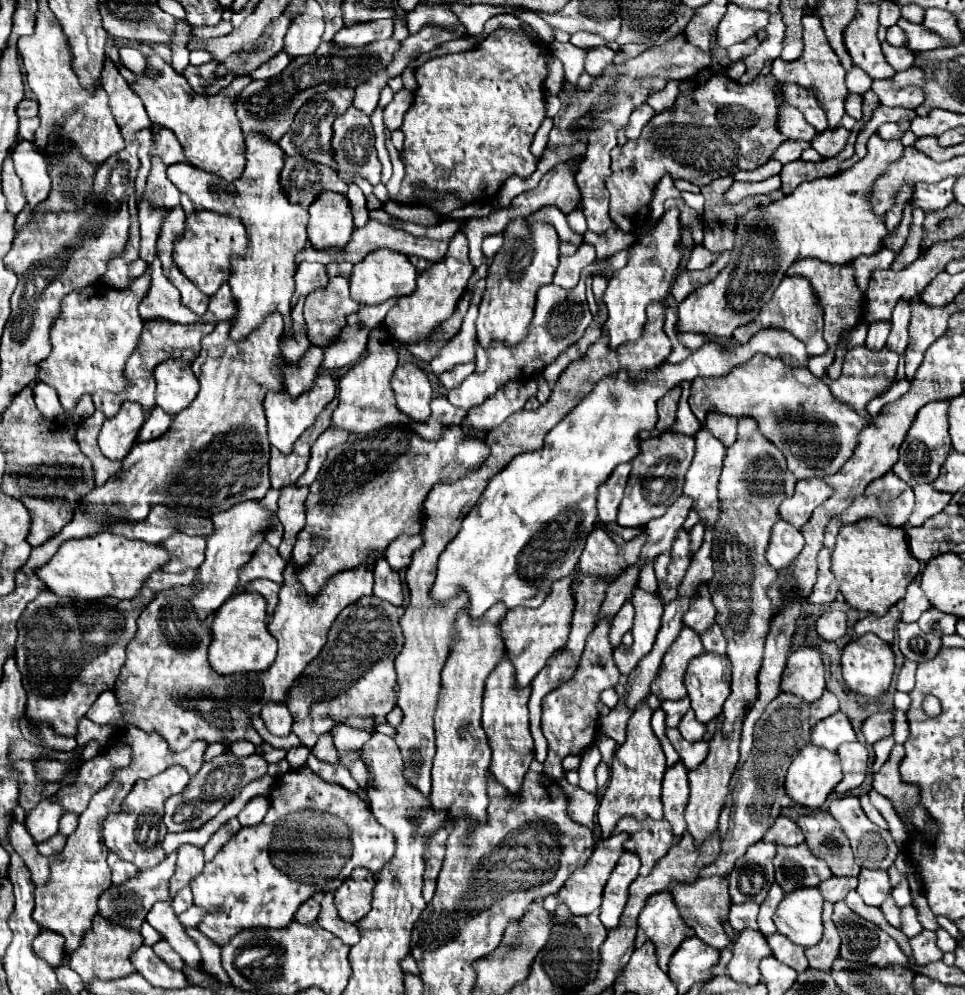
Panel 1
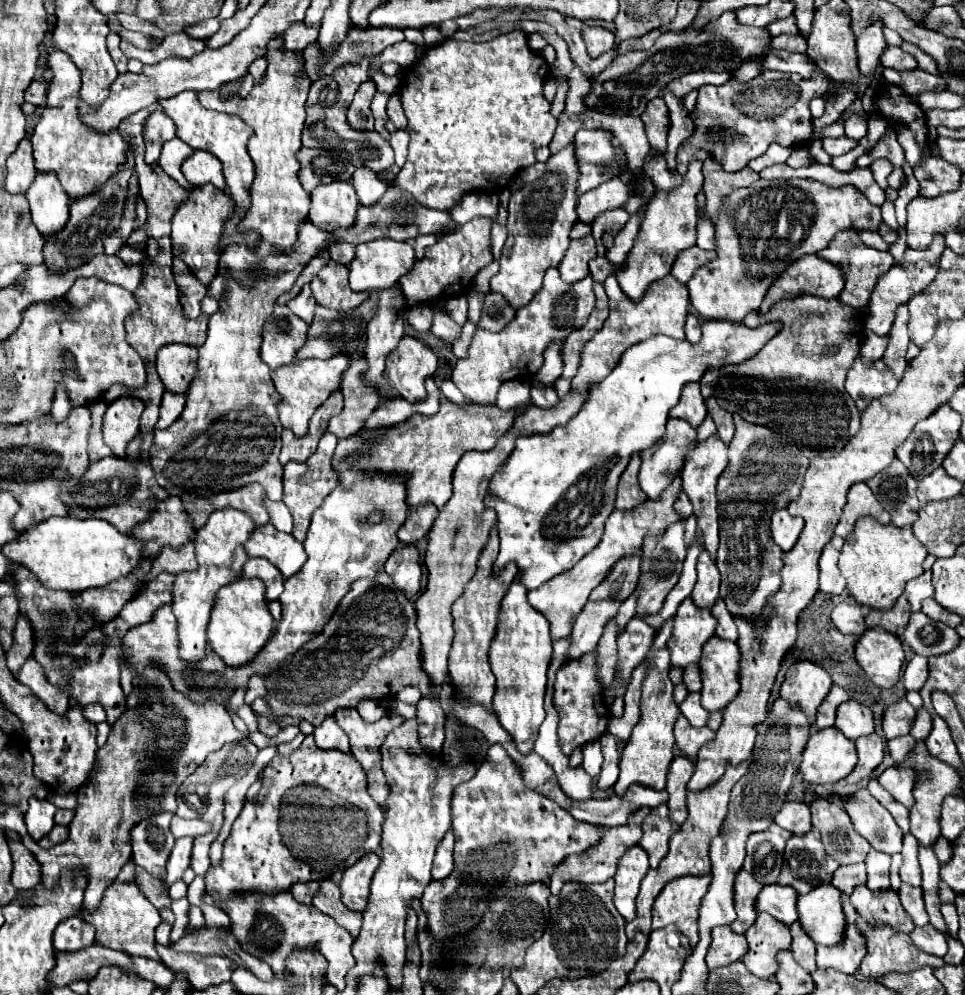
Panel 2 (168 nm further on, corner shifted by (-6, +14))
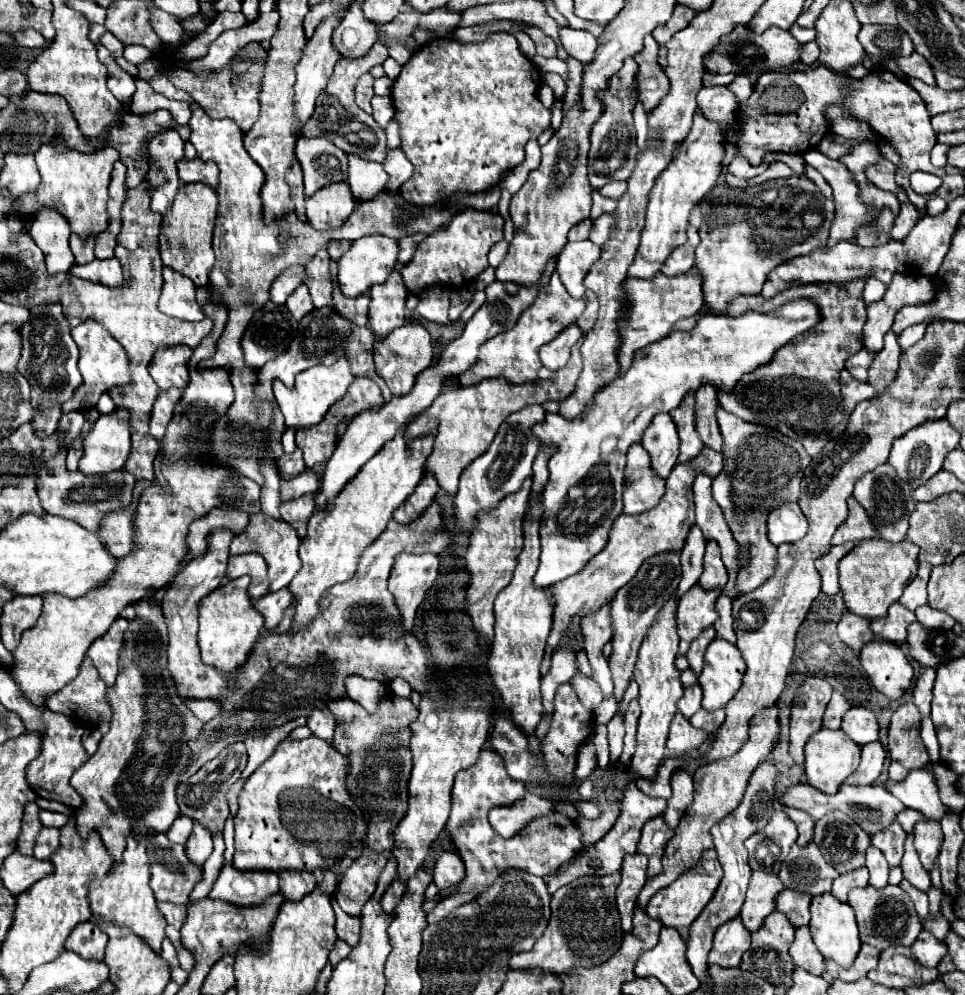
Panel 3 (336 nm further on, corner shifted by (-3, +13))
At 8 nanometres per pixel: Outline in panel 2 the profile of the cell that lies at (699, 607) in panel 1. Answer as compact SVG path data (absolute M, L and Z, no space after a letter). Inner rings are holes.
M702 550L698 558L698 582L692 590L696 606L710 608L718 598L718 588L720 588L720 572L716 568L716 562L708 556L706 550Z

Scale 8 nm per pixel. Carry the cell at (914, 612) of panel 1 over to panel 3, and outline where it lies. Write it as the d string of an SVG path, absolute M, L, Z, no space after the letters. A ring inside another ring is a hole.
M921 561L919 563L919 575L905 587L903 595L901 595L901 603L909 609L915 611L917 607L927 603L927 581L929 581L929 573L931 573L931 565Z

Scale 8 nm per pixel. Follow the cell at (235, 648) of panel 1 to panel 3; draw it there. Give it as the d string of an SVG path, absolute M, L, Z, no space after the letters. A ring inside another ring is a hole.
M249 577L233 579L215 591L211 591L199 607L199 649L203 663L223 671L225 675L233 675L249 657L255 641L259 639L265 619L253 607L249 599Z

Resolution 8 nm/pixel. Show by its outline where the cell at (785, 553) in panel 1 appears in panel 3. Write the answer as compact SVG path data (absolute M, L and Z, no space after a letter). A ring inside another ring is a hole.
M785 503L771 511L767 521L767 535L775 547L803 539L805 531L807 519L797 503Z

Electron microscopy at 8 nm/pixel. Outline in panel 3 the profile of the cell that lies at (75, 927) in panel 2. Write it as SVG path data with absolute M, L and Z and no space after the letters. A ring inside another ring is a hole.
M93 921L79 923L65 941L65 947L69 951L77 951L85 959L103 959L105 945L107 945L107 935Z

